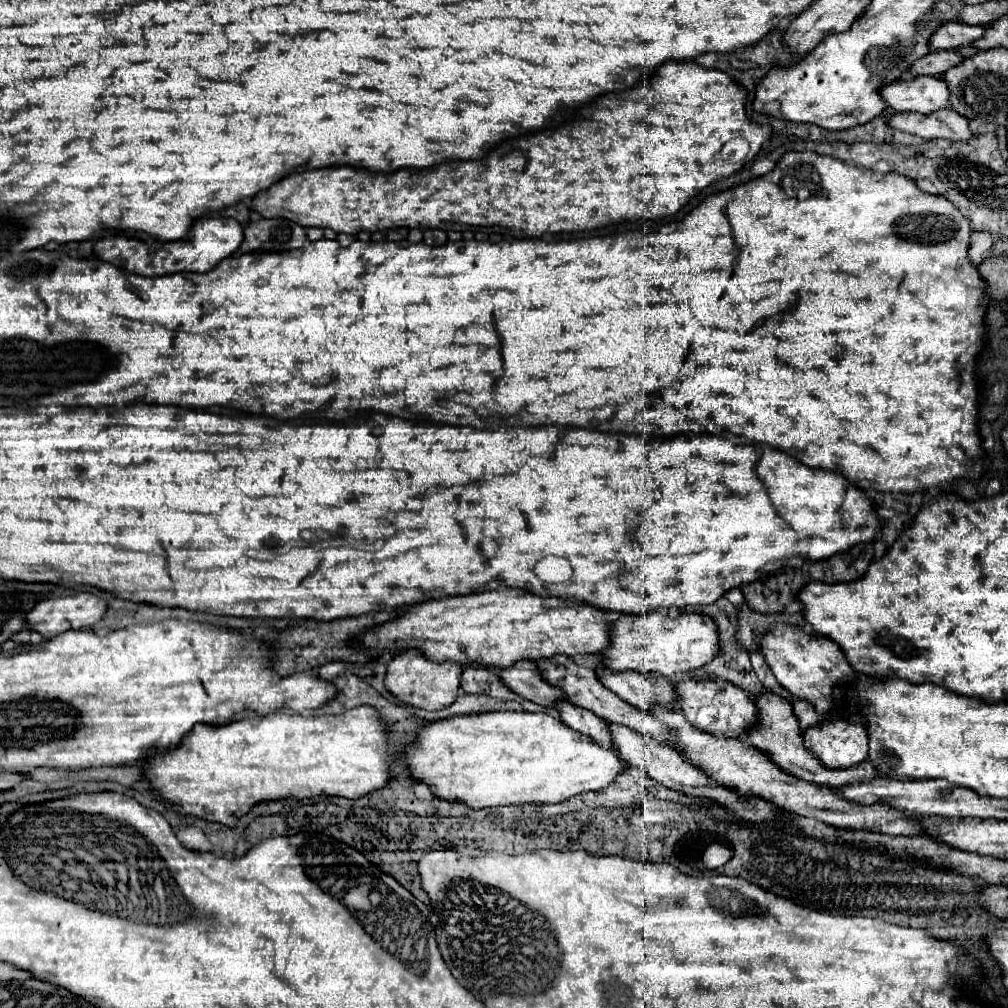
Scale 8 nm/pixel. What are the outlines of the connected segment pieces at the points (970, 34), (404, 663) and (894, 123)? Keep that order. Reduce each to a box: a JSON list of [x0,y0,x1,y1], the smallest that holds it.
[[929,22,983,50],[385,650,461,710],[887,108,971,140]]

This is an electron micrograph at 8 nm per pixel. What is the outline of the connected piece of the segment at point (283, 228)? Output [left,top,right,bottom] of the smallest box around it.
[241,218,307,252]

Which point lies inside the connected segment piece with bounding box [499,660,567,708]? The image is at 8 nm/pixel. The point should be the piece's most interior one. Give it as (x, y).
(524, 678)

